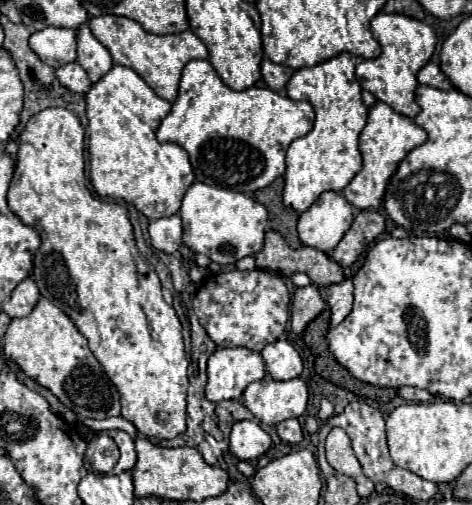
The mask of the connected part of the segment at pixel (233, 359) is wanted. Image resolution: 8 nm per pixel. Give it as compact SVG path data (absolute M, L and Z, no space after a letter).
M218 348L208 358L206 398L210 402L238 400L250 382L266 376L260 352L248 348Z

